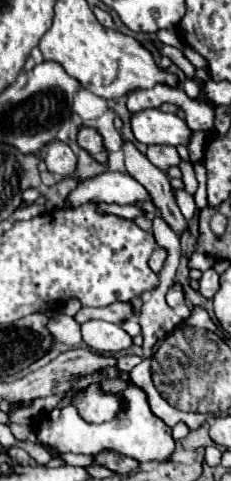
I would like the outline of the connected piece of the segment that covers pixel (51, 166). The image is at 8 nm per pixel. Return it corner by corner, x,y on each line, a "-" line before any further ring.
54,141
48,145
48,151
46,151
46,157
44,157
44,163
48,167
50,173
58,173
58,175
72,175
74,169
76,169
76,153
72,151
72,147
68,143
62,143
62,141

